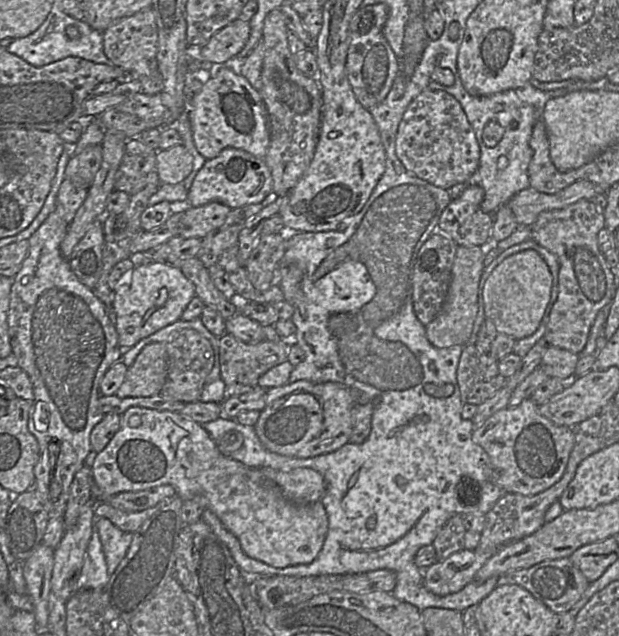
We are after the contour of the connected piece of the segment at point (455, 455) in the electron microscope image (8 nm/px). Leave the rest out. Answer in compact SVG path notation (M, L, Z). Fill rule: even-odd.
M435 43L432 46L429 45L426 49L423 61L420 60L413 75L411 77L406 77L404 74L399 72L394 80L393 86L389 91L387 97L378 105L372 107L368 111L372 114L381 137L382 144L386 153L386 170L376 185L374 191L372 192L367 203L363 209L356 215L344 219L336 230L326 231L326 232L300 232L294 234L290 239L286 241L286 251L279 263L279 267L276 270L276 285L278 285L285 297L285 301L294 307L294 313L291 318L293 323L297 327L295 337L290 340L291 343L297 343L305 353L304 360L296 365L291 372L288 384L299 381L308 380L313 383L324 383L324 382L338 382L347 385L356 390L356 405L364 405L368 402L374 402L374 411L372 415L372 428L369 437L361 444L354 444L352 442L346 443L344 446L338 450L326 454L321 454L318 456L310 458L297 458L292 456L281 455L278 453L271 452L267 450L261 443L259 437L256 434L254 426L246 426L239 424L235 419L222 419L218 418L216 420L207 422L203 424L204 429L208 432L210 437L216 442L230 430L239 431L244 436L244 443L242 447L231 453L229 457L233 460L239 461L250 468L262 468L271 467L281 471L290 471L295 468L307 467L312 468L319 473L321 473L326 481L326 493L321 499L322 504L325 507L328 516L328 532L323 545L322 550L318 556L308 564L293 565L285 568L275 568L267 565L259 560L253 559L245 554L240 545L238 538L227 530L220 519L208 508L202 514L202 520L208 524L213 532L227 545L232 557L234 558L236 564L238 565L241 572L244 574L245 578L252 577L257 578L259 576L296 576L296 577L308 577L308 576L319 576L328 574L361 574L371 571L376 571L380 569L392 570L396 573L396 586L392 591L392 595L404 602L412 604L417 607L420 611L426 608L444 608L451 609L459 612L465 611L472 605L478 605L485 597L487 597L493 589L497 586L498 577L492 577L484 582L471 581L463 589L456 593L448 594L445 596L439 596L428 591L423 584L423 570L416 566L414 562L415 555L417 551L426 545L432 545L435 537L437 536L440 529L444 524L454 515L464 515L464 514L478 514L485 515L502 497L505 492L498 487L493 482L493 467L490 458L486 451L480 446L472 441L472 433L475 429L472 420L463 419L461 412L464 403L461 400L459 385L457 382L457 367L460 360L463 347L461 345L453 345L448 348L436 348L433 346L426 335L426 327L417 318L413 300L412 300L412 270L417 257L417 254L430 237L432 233L438 230L438 222L443 210L451 202L452 198L448 190L442 189L440 187L434 186L431 183L424 181L415 175L411 174L402 164L400 159L396 154L396 136L398 132L399 124L403 118L403 115L410 105L410 103L426 88L428 88L429 82L433 84L438 84L444 86L440 83L431 80L431 74L429 73L435 68L435 65L440 65L440 61L435 58ZM434 363L436 366L436 371L433 372L429 364ZM427 383L433 383L438 386L449 383L454 387L452 395L449 397L436 398L428 395L424 386Z

